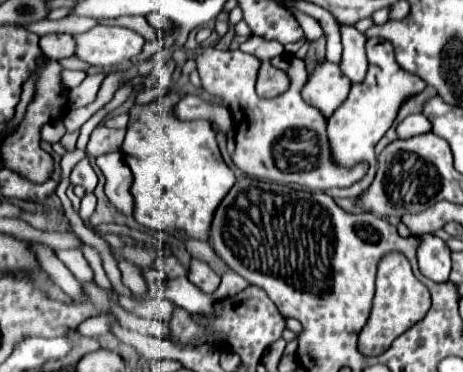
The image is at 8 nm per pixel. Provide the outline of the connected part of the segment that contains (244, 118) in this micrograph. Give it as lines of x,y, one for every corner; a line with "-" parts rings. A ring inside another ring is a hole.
216,47
202,49
200,53
192,51
190,55
198,63
198,75
204,91
222,99
232,113
234,131
236,131
236,151
232,155
232,161
246,175
256,179
268,179
282,185
296,183
306,189
324,191
330,187
348,187
366,173
366,167
362,165
346,171
330,163
326,119
322,119
322,113
318,113
316,107
310,107
300,95
308,81
304,59
290,53
282,53
274,57
272,65
286,71
292,85
280,97
260,99
256,95
254,85
262,61
256,55
244,53
240,49
220,51

